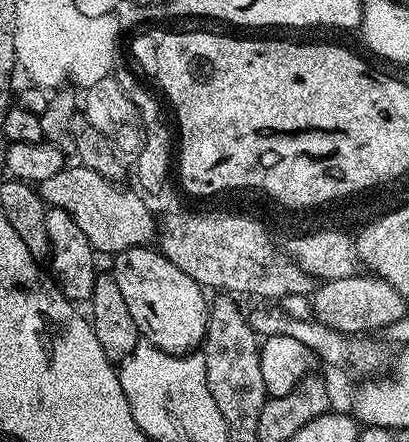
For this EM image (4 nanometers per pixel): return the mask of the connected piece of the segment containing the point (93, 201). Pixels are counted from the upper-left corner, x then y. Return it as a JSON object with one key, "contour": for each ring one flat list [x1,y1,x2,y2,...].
{"contour":[[80,164,66,165,65,169,55,172,51,180,43,180,39,184,42,202,66,210,75,224,83,228,83,236,87,236,94,251,108,256,116,256,127,248,148,243,150,223,155,214,140,198,142,195,134,190,124,190,114,179,99,176,99,172]]}

